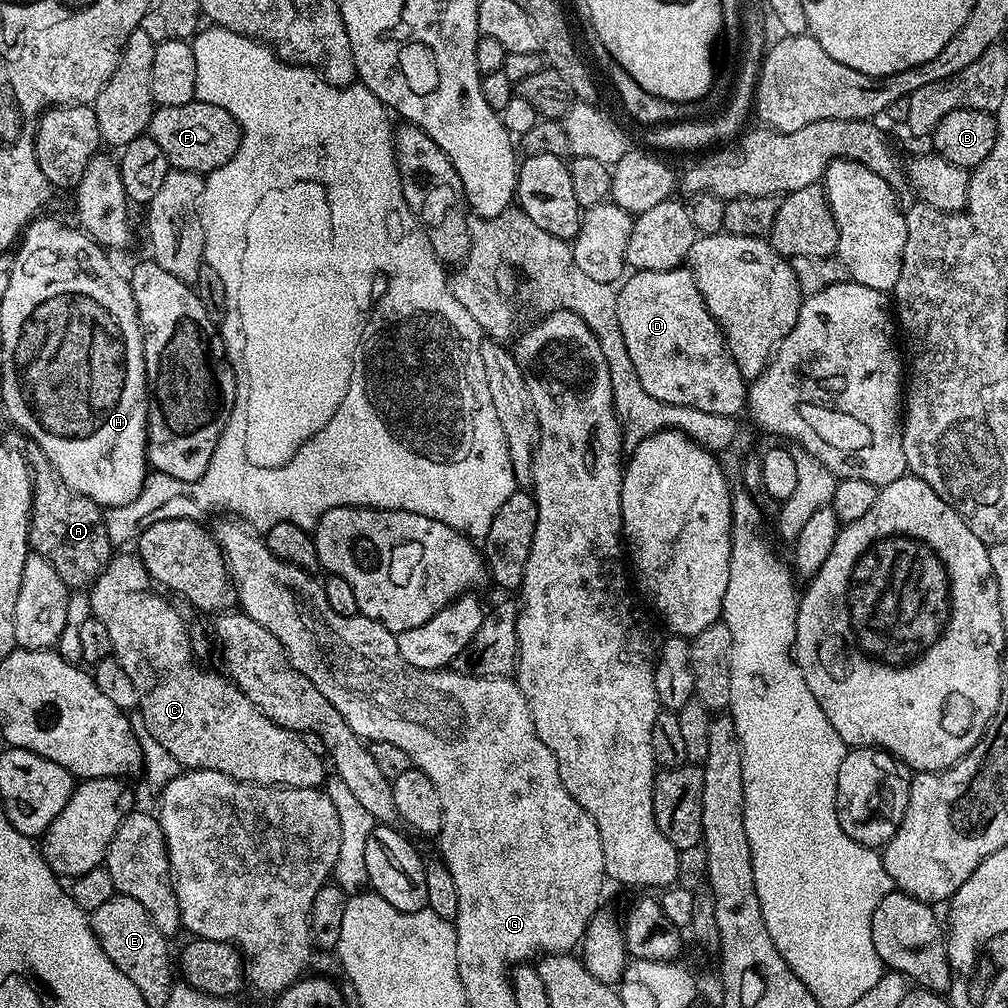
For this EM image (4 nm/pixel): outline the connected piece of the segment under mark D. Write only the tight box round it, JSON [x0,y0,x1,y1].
[616,266,748,417]

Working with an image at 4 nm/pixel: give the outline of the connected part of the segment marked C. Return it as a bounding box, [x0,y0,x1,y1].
[87,554,326,788]

